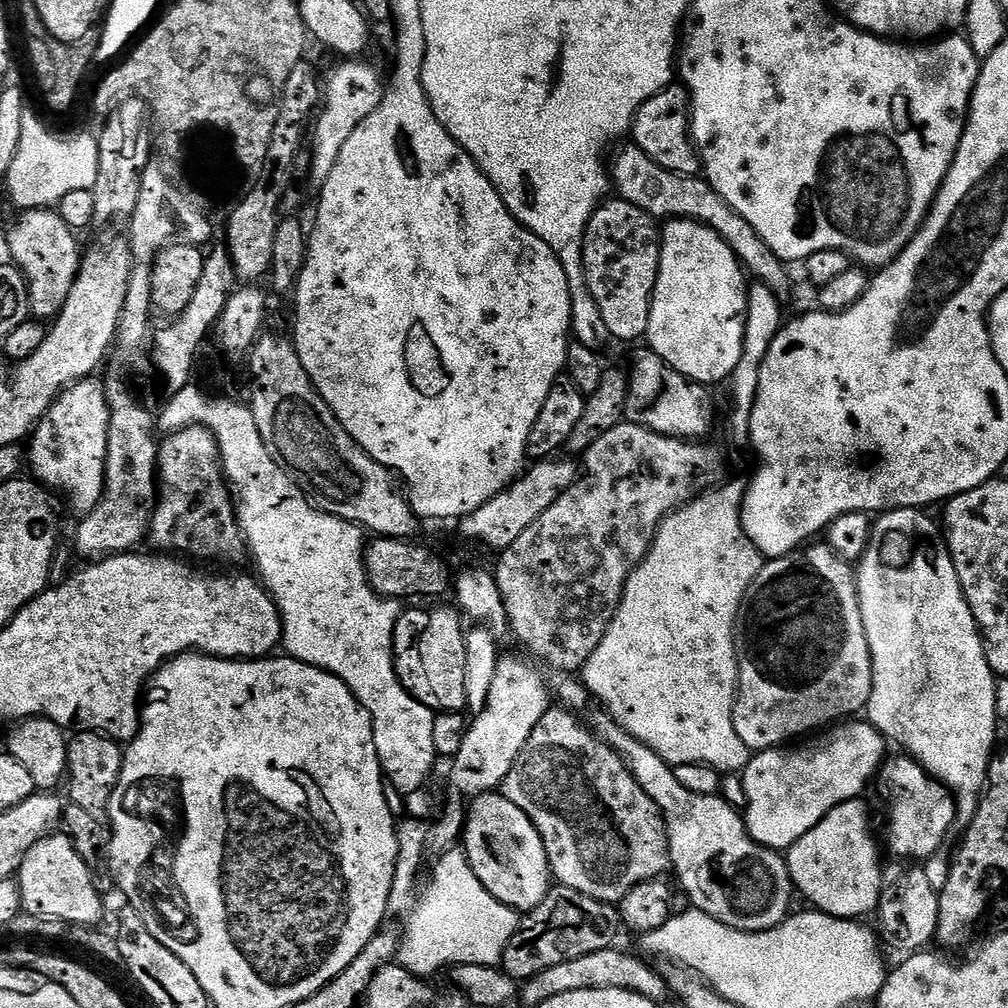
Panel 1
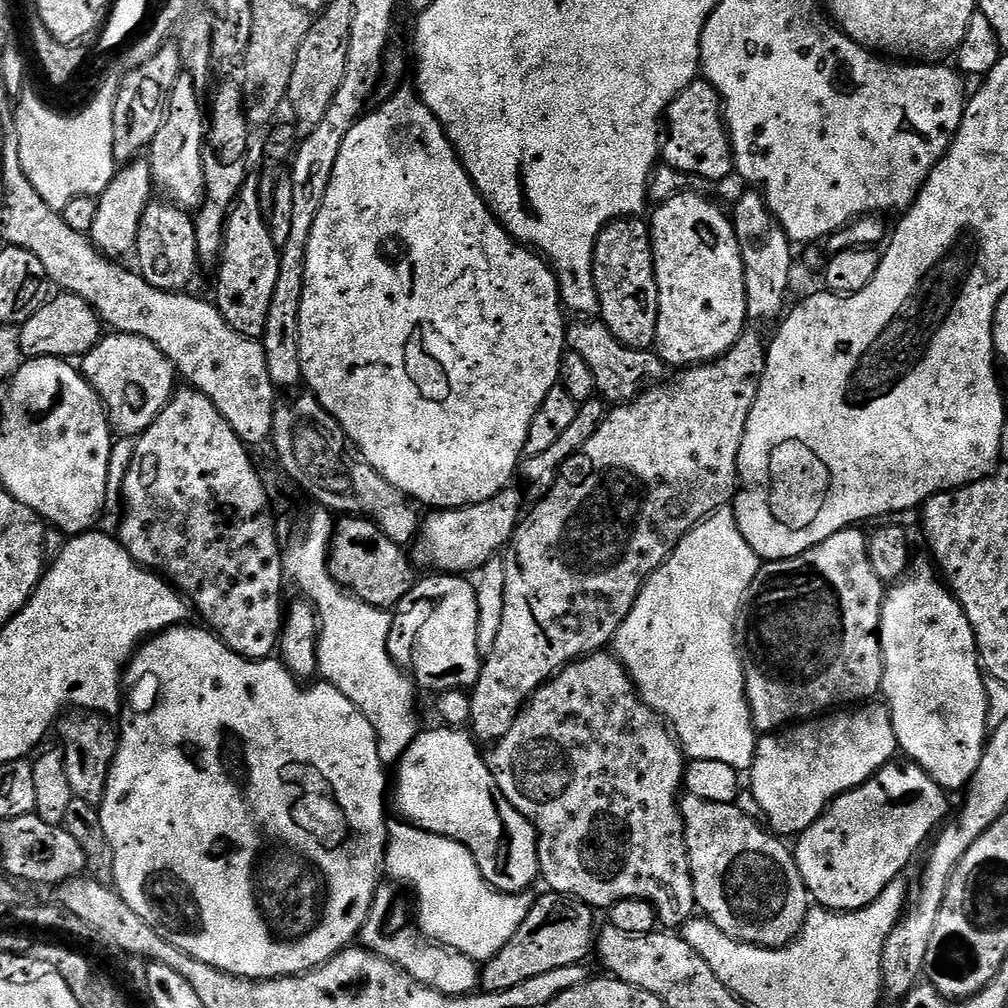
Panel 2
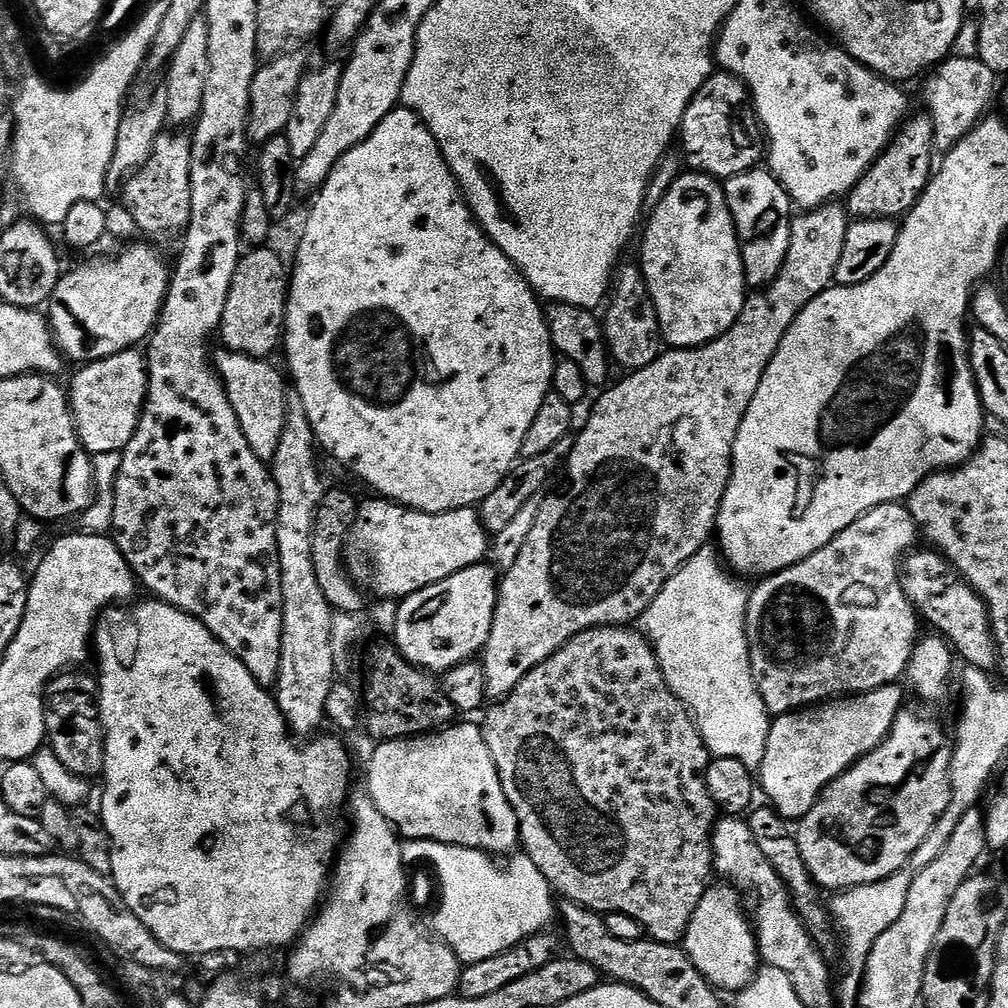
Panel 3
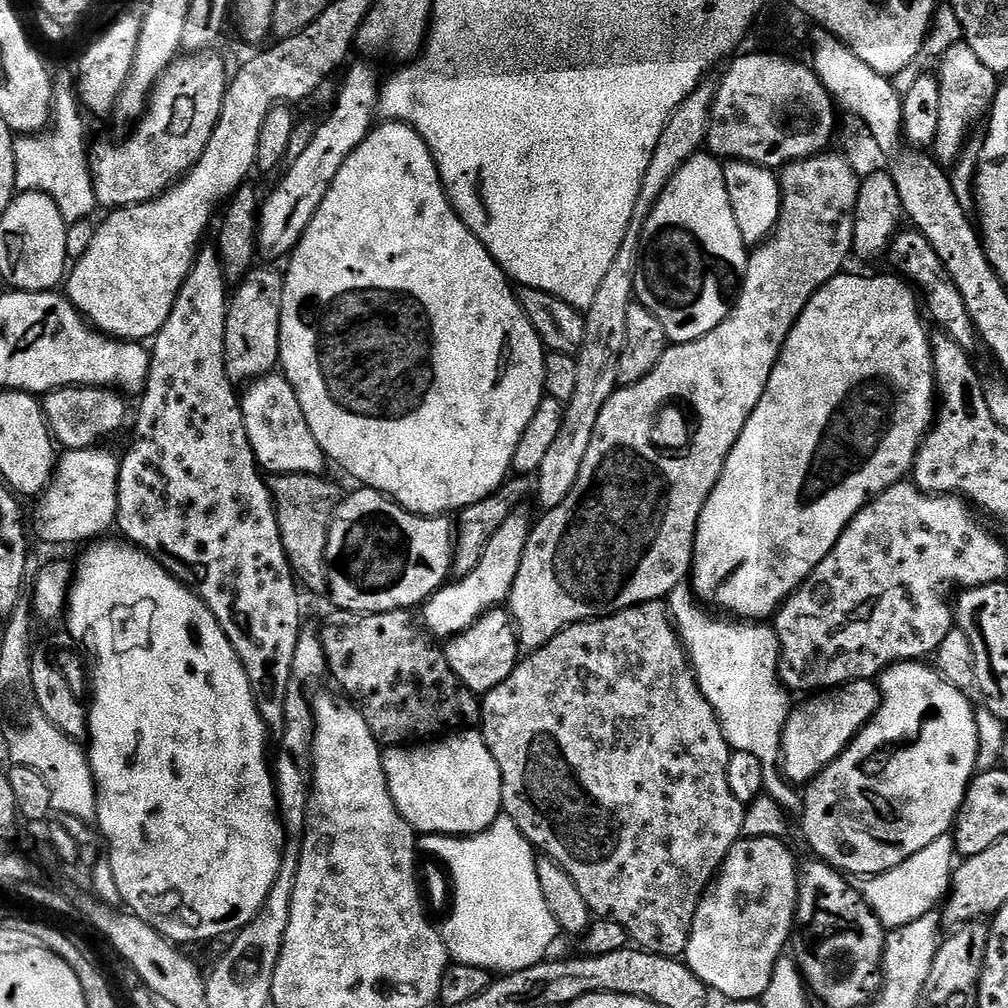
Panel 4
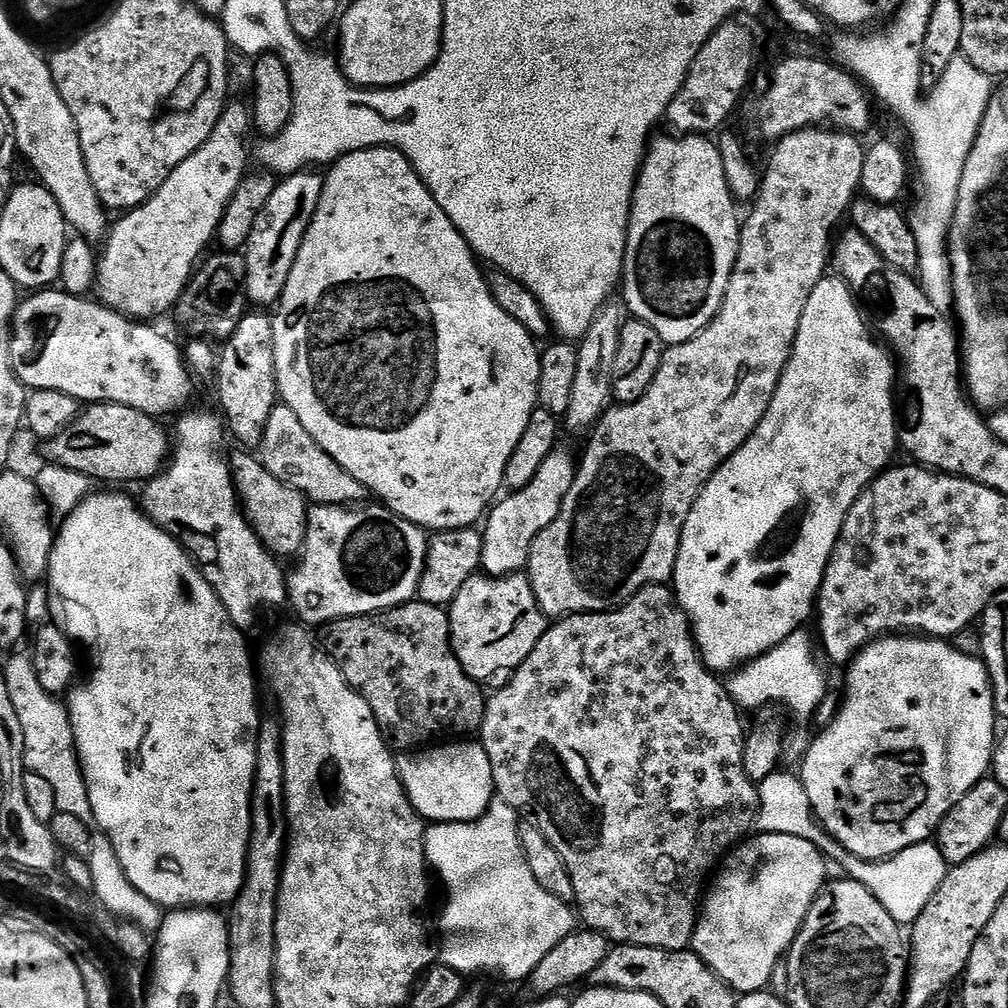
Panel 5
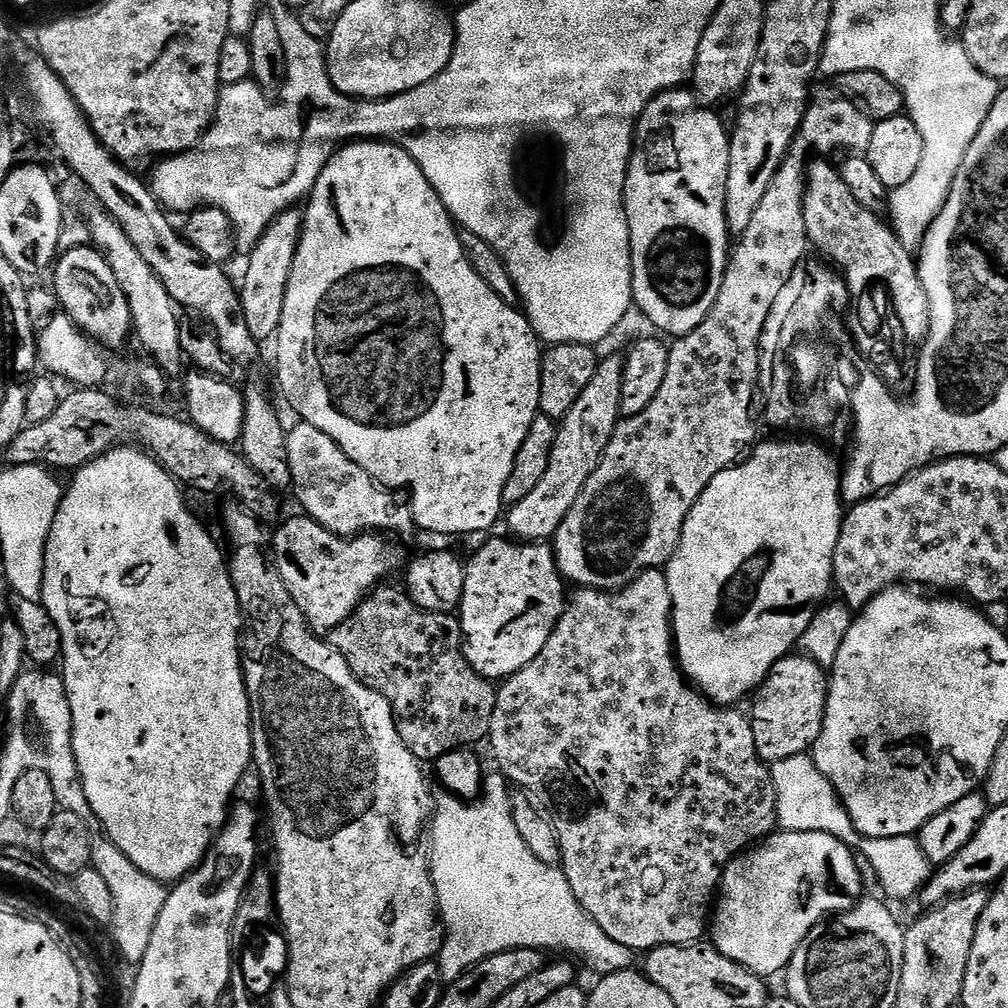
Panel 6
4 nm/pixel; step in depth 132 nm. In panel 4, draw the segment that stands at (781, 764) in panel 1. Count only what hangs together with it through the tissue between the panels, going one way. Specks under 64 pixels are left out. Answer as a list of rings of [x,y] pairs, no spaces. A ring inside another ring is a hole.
[[[855,680],[849,684],[839,684],[837,688],[826,688],[809,695],[800,705],[793,707],[784,727],[784,737],[780,743],[782,771],[796,786],[807,785],[823,768],[830,766],[846,750],[846,746],[870,722],[870,718],[880,705],[880,685],[876,680]]]

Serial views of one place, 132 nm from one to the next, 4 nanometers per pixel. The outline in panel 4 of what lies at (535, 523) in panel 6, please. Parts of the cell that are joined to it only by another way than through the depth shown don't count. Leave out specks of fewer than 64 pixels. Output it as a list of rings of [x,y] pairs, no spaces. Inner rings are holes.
[[[514,510],[498,526],[498,534],[490,538],[486,546],[486,554],[482,554],[482,562],[466,574],[461,580],[453,579],[440,587],[429,600],[422,605],[422,623],[433,637],[451,638],[467,630],[480,616],[501,607],[507,601],[514,586],[514,578],[518,578],[518,566],[522,566],[522,554],[526,550],[528,533],[531,532],[533,521],[528,520],[524,510]]]

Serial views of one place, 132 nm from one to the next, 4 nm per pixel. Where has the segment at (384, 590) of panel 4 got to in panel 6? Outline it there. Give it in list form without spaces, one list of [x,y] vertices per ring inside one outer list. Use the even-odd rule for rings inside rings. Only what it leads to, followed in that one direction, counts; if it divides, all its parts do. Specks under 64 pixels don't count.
[[[307,514],[299,515],[290,517],[277,532],[271,533],[272,559],[276,561],[278,574],[282,574],[282,582],[286,582],[286,590],[290,590],[290,598],[294,598],[298,610],[302,610],[302,614],[307,618],[309,628],[331,630],[339,626],[373,588],[387,581],[384,579],[391,572],[399,573],[405,567],[406,555],[404,556],[403,550],[395,544],[397,541],[387,535],[361,534],[349,539],[326,530]]]

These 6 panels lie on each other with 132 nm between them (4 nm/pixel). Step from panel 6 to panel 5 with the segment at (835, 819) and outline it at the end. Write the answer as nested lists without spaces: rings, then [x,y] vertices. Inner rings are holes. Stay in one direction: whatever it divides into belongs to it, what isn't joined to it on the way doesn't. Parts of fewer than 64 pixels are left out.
[[[777,770],[771,772],[765,780],[759,781],[760,810],[756,814],[755,827],[760,832],[773,832],[774,834],[790,834],[794,838],[806,838],[824,855],[824,859],[841,868],[843,875],[854,882],[862,882],[882,906],[894,918],[894,922],[901,926],[911,926],[926,910],[926,902],[934,898],[938,886],[946,878],[949,864],[944,861],[935,842],[925,842],[906,846],[898,854],[885,860],[863,860],[858,854],[850,854],[838,843],[825,828],[820,825],[810,806],[810,798],[806,794],[806,786],[800,781],[795,771],[784,772]]]

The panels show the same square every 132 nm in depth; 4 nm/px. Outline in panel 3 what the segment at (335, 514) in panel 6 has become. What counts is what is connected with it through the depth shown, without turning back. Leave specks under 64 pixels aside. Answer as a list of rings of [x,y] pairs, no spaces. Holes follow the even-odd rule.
[[[220,350],[217,356],[215,353],[214,367],[220,373],[220,380],[230,398],[230,406],[234,406],[238,414],[238,422],[242,426],[242,434],[246,434],[246,442],[250,442],[250,450],[254,450],[260,460],[271,461],[282,438],[282,426],[286,426],[288,392],[279,370],[268,360],[227,350]]]

